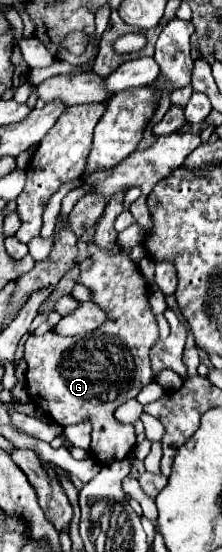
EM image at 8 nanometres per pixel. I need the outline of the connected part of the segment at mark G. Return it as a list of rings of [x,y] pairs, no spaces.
[[[90,245],[90,257],[94,259],[94,265],[90,271],[80,273],[80,283],[84,283],[92,295],[94,303],[98,303],[110,317],[100,329],[84,335],[72,335],[72,337],[60,337],[56,331],[48,331],[44,335],[30,335],[26,339],[26,351],[24,357],[28,361],[26,381],[30,399],[34,405],[38,405],[50,419],[54,419],[58,425],[76,425],[84,419],[92,421],[92,443],[90,449],[96,453],[98,461],[112,461],[114,457],[126,457],[132,453],[134,441],[136,441],[136,429],[130,423],[120,423],[114,417],[114,411],[126,403],[128,399],[136,397],[140,389],[154,379],[152,365],[150,365],[150,349],[158,341],[158,323],[156,315],[150,307],[150,287],[146,279],[142,277],[136,263],[128,257],[130,249],[122,249],[116,245],[114,253],[104,253],[96,245]]]

